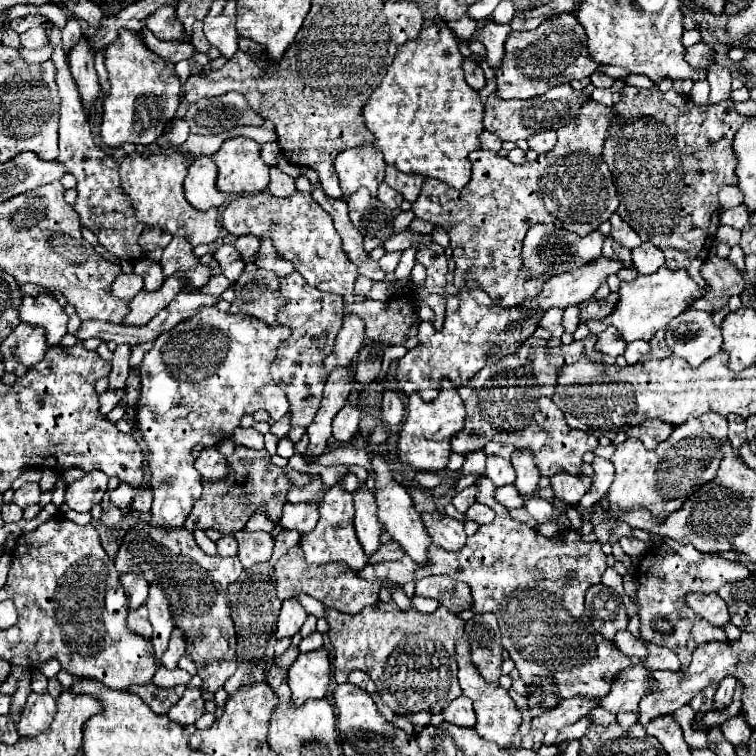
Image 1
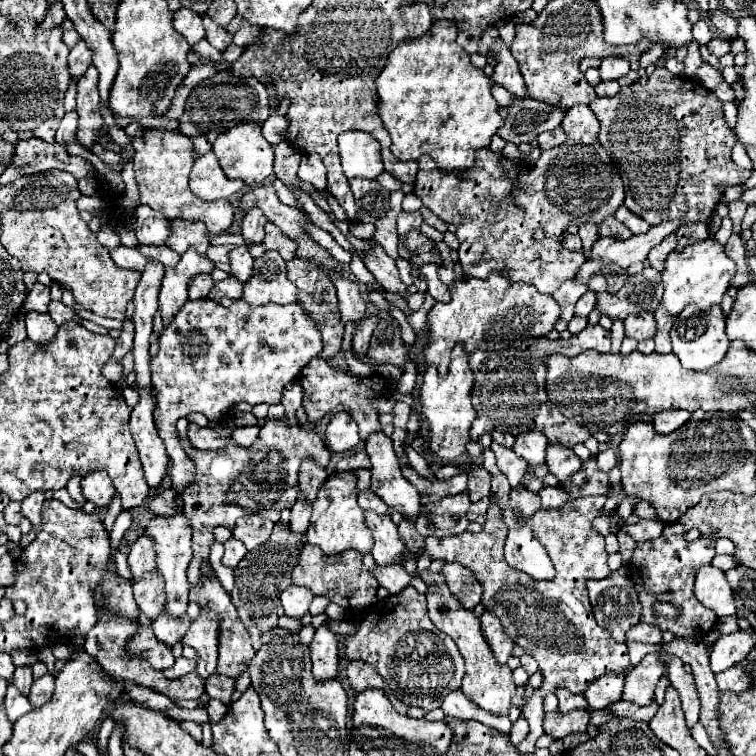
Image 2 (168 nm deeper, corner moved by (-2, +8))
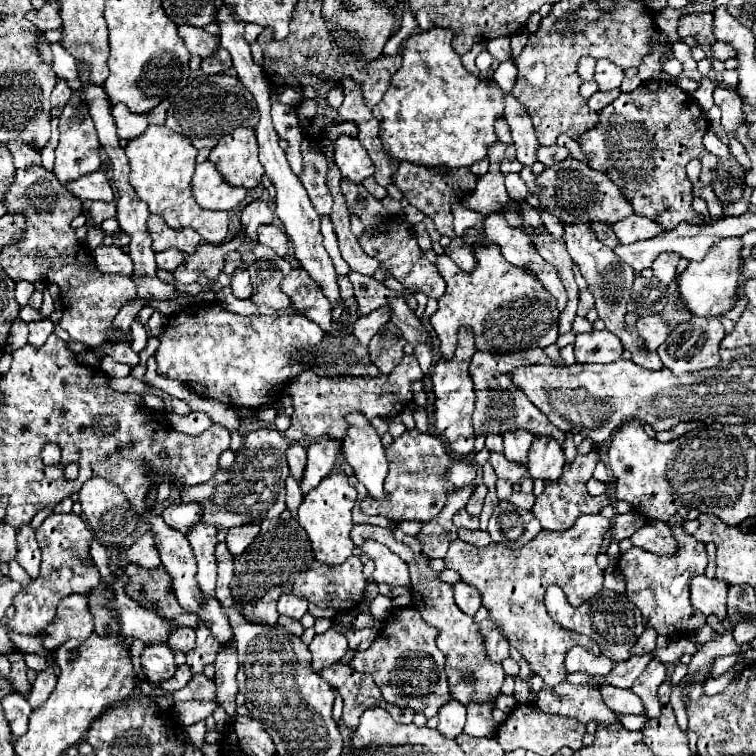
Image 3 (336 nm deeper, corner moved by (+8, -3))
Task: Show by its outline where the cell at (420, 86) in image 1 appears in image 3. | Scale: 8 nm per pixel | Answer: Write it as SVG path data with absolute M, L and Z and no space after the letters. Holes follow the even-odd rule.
M433 28L427 32L413 34L403 46L403 66L391 78L389 90L383 94L381 104L373 108L375 118L381 124L381 142L385 152L397 160L409 160L423 166L447 166L467 168L473 162L487 156L487 148L499 138L495 134L495 120L503 116L503 90L497 84L473 76L465 70L461 56L451 46L453 32L449 28Z

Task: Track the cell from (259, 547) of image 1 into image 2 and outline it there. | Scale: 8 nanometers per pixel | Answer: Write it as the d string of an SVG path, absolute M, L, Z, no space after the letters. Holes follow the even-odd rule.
M241 517L235 523L233 535L241 539L249 551L253 551L271 537L273 525L275 525L273 521L267 521L263 517Z

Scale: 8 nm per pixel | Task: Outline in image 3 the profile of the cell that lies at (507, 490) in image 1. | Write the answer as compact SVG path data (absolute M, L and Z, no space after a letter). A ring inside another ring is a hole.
M499 502L489 520L489 534L495 543L503 542L513 549L533 539L542 527L531 510L521 510L509 502Z

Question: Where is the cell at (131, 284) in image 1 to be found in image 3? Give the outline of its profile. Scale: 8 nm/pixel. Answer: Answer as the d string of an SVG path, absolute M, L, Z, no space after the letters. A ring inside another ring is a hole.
M97 246L93 252L93 260L105 274L133 274L133 262L129 260L129 254L117 246Z

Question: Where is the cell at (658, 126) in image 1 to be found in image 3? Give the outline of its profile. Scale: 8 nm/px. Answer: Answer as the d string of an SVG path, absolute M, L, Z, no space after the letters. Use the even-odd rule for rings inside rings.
M647 80L637 90L629 94L621 94L615 102L605 106L599 112L599 124L581 136L579 144L589 158L589 166L607 174L625 198L631 202L637 214L649 216L657 220L664 230L672 230L679 223L686 222L692 225L703 223L703 217L691 208L693 202L693 184L685 172L689 160L701 160L701 174L699 180L713 182L717 170L717 156L709 154L703 148L703 134L707 132L707 118L703 110L695 104L693 96L683 92L679 86L665 82L665 80Z

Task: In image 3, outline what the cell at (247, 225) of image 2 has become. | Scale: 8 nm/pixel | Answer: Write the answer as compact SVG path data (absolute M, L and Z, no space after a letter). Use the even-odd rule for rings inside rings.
M255 200L249 206L245 206L245 210L241 212L241 224L243 224L243 230L245 230L247 238L251 242L257 242L257 228L261 224L273 222L273 218L275 216L271 212L271 206L265 200Z

